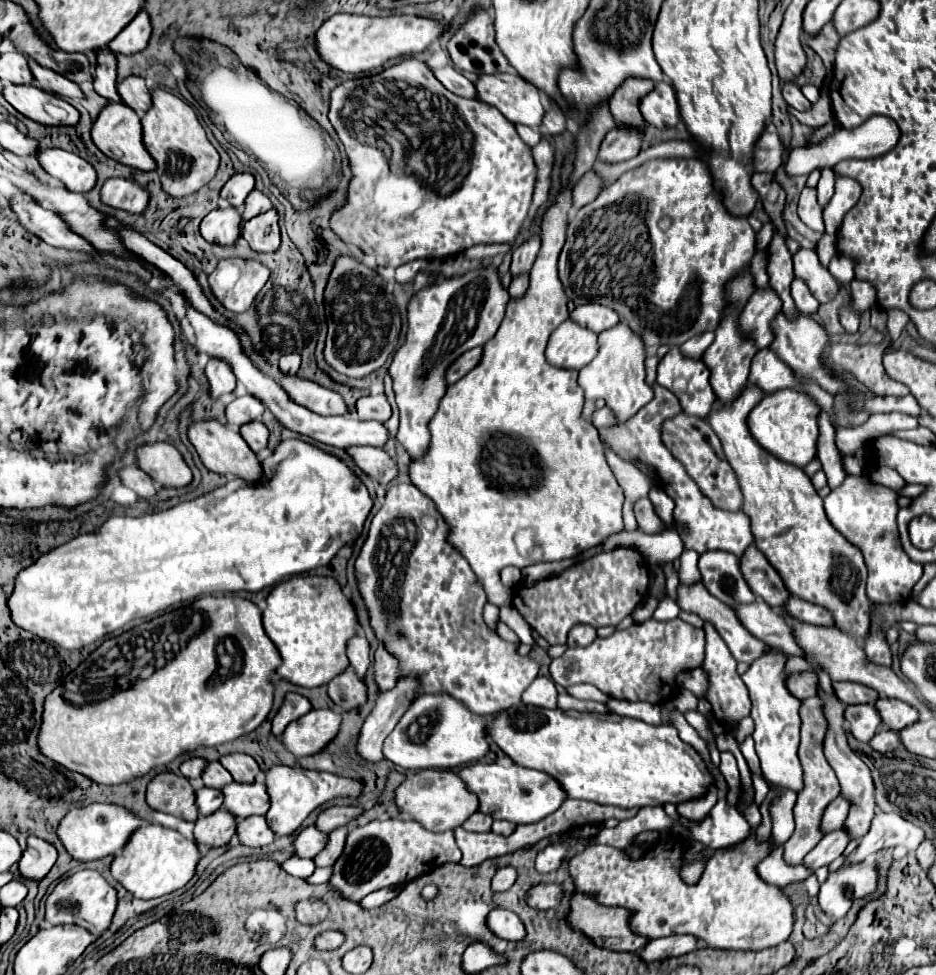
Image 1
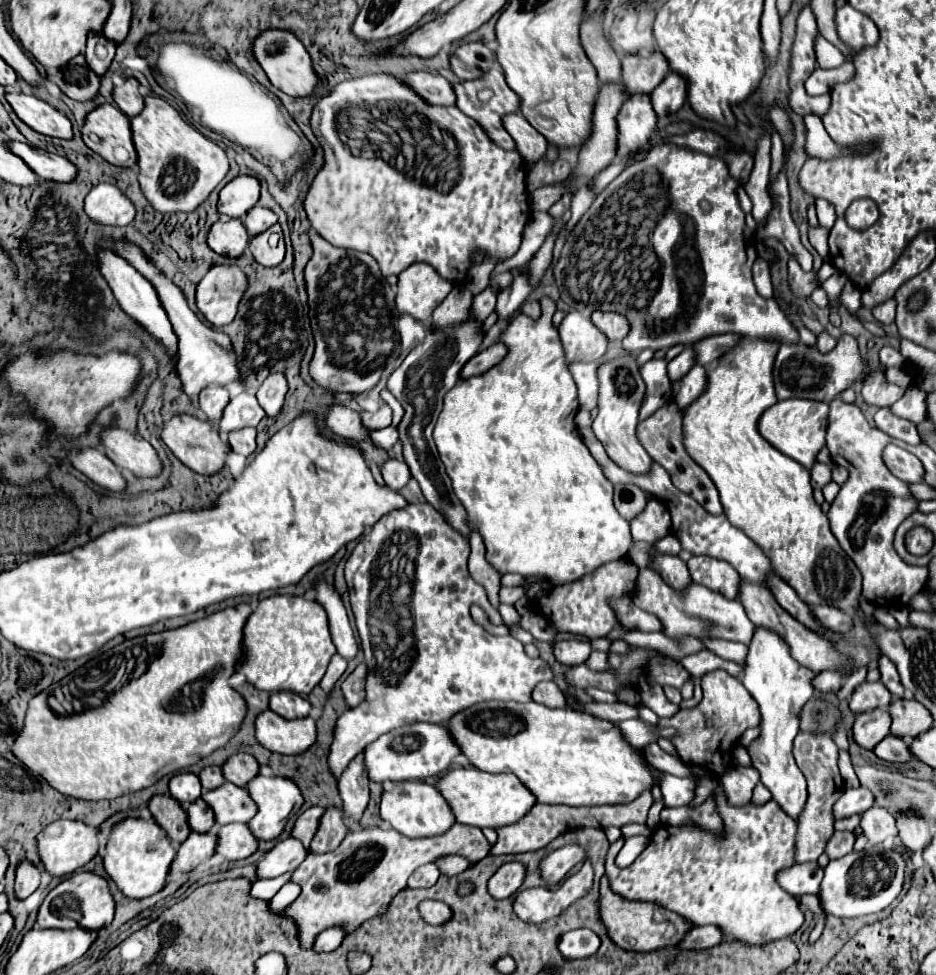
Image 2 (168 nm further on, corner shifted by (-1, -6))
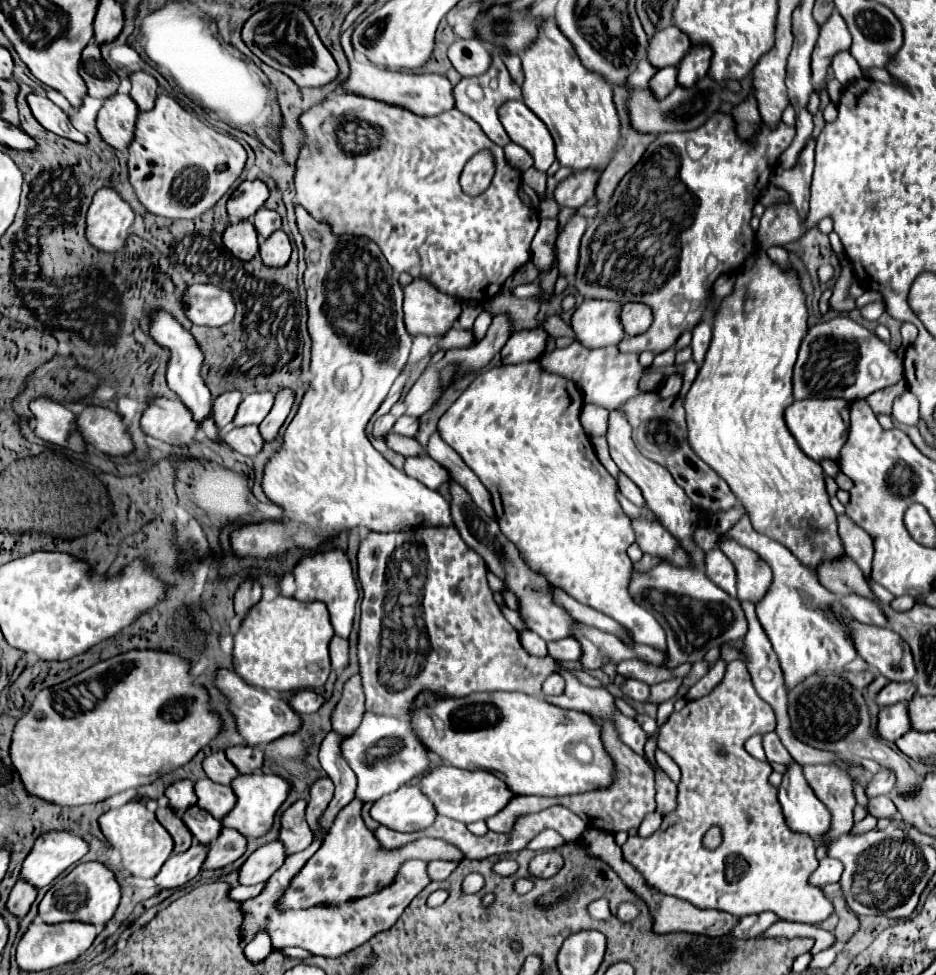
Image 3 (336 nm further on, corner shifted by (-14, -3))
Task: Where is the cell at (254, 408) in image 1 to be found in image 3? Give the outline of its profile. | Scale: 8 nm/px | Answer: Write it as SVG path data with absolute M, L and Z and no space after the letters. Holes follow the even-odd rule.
M262 391L262 393L250 393L244 395L238 413L232 421L234 427L244 427L244 425L260 425L264 417L270 413L274 403L274 393Z

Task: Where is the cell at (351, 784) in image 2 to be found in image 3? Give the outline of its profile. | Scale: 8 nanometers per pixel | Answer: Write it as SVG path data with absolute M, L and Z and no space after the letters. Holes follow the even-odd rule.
M354 799L352 803L348 803L348 807L340 809L340 815L336 815L320 851L292 879L292 885L284 893L282 909L312 907L316 903L340 903L340 901L370 895L376 889L392 883L396 871L408 859L422 857L422 861L426 863L436 859L452 861L452 863L464 861L466 855L462 855L458 847L452 847L452 843L444 839L432 839L432 837L422 837L398 851L380 849L374 833L366 827L362 819L362 805L364 803L360 803L360 799Z

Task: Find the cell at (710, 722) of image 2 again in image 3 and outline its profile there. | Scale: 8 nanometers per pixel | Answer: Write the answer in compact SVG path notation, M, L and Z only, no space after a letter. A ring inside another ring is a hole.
M738 659L728 663L724 679L712 689L710 695L688 701L682 711L674 711L660 725L658 747L666 751L682 769L678 807L676 811L664 815L664 821L654 835L646 839L638 835L628 837L628 841L622 845L622 853L650 887L658 889L660 893L684 899L700 909L718 909L738 917L772 911L774 915L780 915L782 921L818 925L832 913L832 903L822 893L822 889L808 883L810 873L818 867L814 841L810 835L798 835L786 825L782 807L776 797L778 791L768 783L772 767L750 757L744 749L746 739L758 733L768 733L774 727L774 711L754 691L744 661ZM710 827L722 829L722 845L716 849L708 849L702 843Z

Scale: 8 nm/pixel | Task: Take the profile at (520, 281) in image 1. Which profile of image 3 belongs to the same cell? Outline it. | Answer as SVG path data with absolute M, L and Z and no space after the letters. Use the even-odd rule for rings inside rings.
M550 315L544 319L542 323L544 331L550 335L550 337L574 337L574 331L562 321L560 315Z

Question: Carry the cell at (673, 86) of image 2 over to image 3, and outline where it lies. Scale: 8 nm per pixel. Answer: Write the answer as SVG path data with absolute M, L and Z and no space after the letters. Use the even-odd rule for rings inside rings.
M692 47L678 65L678 85L682 89L688 89L694 87L700 79L704 79L704 75L708 75L710 57L712 51L708 47Z

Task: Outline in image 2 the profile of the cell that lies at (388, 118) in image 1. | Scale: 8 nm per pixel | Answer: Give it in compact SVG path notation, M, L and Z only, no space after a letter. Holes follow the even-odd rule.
M373 74L373 76L363 76L363 78L355 78L355 80L347 80L347 82L337 84L327 96L323 96L315 104L313 116L317 116L315 122L319 124L319 134L321 134L323 142L333 150L333 156L337 160L337 172L329 174L329 176L327 176L327 172L319 172L313 178L313 184L311 184L311 188L305 196L305 202L303 202L307 218L313 226L313 230L321 238L325 238L327 242L331 242L335 246L353 248L353 250L371 254L373 258L377 258L377 264L379 264L383 276L401 274L405 268L409 268L415 262L427 262L435 268L435 272L441 278L453 282L455 286L461 286L467 280L469 256L475 250L481 250L481 252L485 252L487 258L497 258L497 260L505 260L517 252L517 248L521 244L523 226L527 224L529 214L531 214L531 208L527 202L523 158L519 158L517 150L509 150L509 152L499 150L499 146L495 146L483 134L483 130L475 128L475 122L471 122L471 118L467 118L461 110L457 110L457 106L429 106L419 96L415 96L413 90L403 86L401 80L397 80L395 76Z

